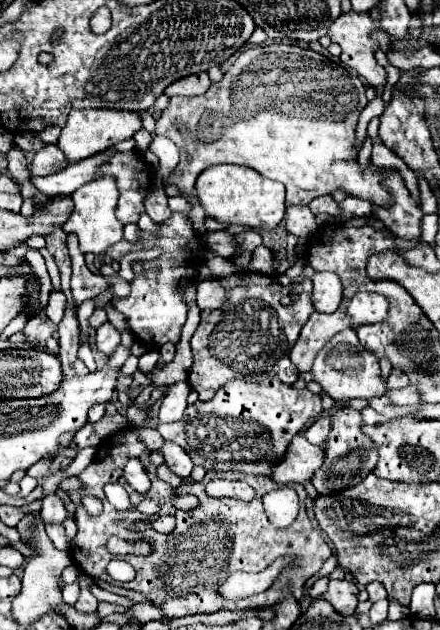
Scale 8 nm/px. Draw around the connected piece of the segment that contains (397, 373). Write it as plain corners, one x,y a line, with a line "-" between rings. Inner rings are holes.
393,366
389,378
387,378
387,386
389,390
397,390
397,388
403,388
409,384
409,378
407,378
407,372
401,368
401,366

